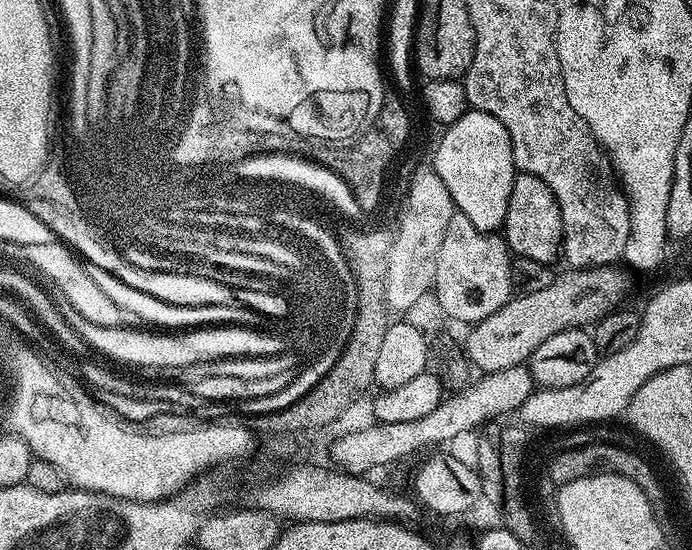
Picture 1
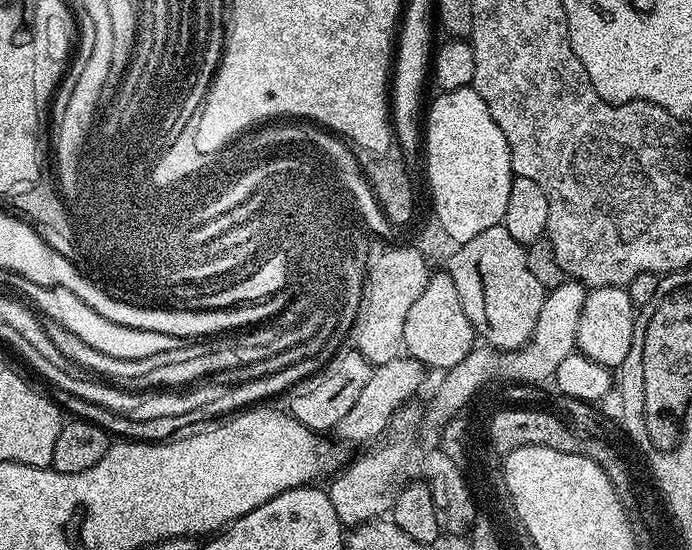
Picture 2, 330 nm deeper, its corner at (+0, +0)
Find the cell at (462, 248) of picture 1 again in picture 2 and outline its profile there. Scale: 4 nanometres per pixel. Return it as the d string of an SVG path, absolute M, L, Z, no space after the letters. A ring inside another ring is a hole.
M497 226L482 230L478 238L470 238L470 242L459 245L455 251L452 261L446 265L446 271L454 282L454 290L458 290L462 310L466 310L466 318L470 318L477 337L496 350L521 348L534 334L534 326L538 322L538 314L542 314L542 302L546 295L542 282L537 282L530 271L525 245L514 242L505 228Z

